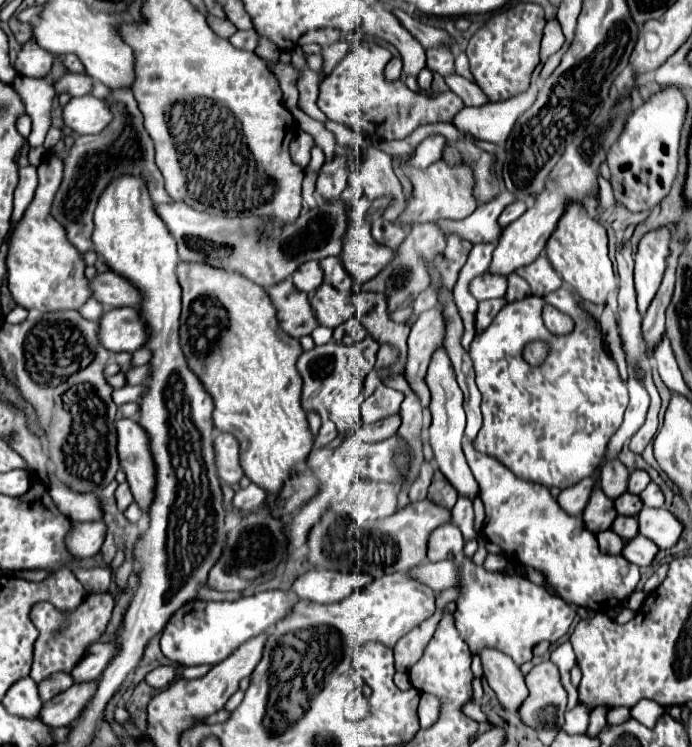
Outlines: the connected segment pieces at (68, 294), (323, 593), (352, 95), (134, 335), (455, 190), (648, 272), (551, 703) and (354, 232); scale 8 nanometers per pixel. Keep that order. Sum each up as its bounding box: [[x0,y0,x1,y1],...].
[[8,154,90,312],[294,570,374,604],[318,42,464,140],[100,308,146,352],[402,160,478,226],[634,226,672,314],[518,662,566,730],[342,198,398,284]]

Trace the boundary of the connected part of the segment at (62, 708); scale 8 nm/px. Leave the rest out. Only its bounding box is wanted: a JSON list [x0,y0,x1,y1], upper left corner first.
[40,680,98,728]

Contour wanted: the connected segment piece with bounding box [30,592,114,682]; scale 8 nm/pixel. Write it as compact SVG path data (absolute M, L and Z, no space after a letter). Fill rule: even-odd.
M110 592L88 594L86 600L74 610L74 614L62 614L48 602L34 604L30 610L30 620L40 630L40 636L34 644L34 662L32 662L30 678L42 682L56 672L70 674L70 670L74 670L74 664L82 660L86 648L106 632L106 626L112 618L112 610L114 610L114 596Z

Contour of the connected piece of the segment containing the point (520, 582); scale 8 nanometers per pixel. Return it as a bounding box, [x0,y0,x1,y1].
[454,556,576,666]

